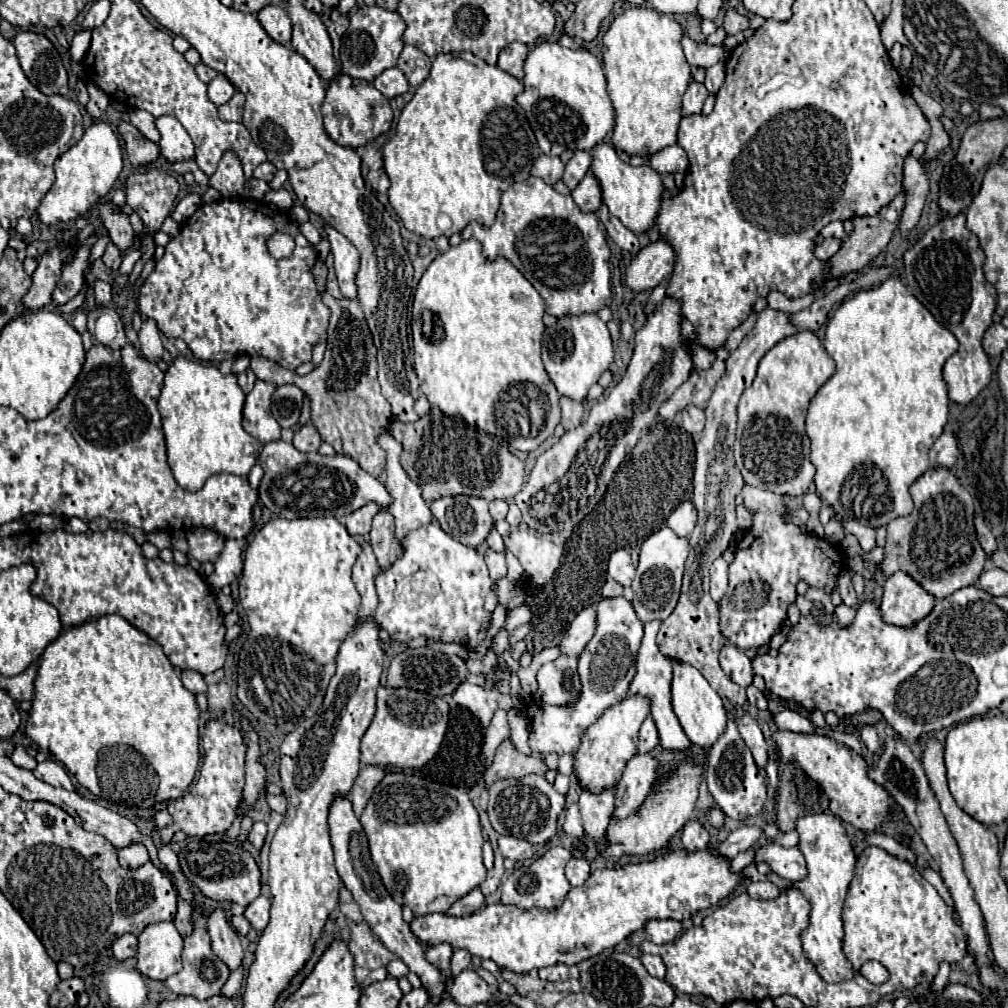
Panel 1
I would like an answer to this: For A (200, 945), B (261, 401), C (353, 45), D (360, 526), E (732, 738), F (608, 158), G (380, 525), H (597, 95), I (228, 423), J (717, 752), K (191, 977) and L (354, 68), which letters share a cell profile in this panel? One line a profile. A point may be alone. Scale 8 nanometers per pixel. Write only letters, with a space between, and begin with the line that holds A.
A K
B
C L
D
E J
F
G
H
I

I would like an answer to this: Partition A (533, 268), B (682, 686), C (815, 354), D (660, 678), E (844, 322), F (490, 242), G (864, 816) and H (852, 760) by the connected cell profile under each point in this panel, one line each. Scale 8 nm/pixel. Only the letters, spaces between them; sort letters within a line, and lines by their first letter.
A F
B
C
D
E
G H

